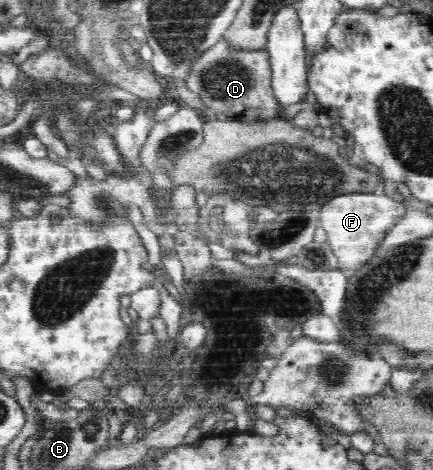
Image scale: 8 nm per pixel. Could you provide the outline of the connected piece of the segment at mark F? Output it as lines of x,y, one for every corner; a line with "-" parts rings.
372,192
342,193
324,203
319,223
327,233
327,244
332,248
342,271
352,271
370,261
386,232
407,212
403,202

